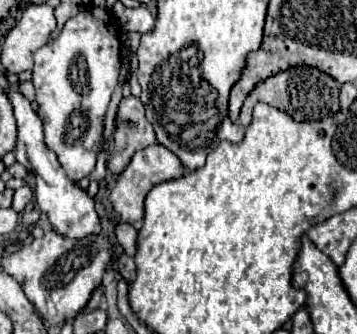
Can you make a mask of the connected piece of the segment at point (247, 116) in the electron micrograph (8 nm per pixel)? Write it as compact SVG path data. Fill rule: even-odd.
M296 66L296 68L290 68L286 72L280 72L264 82L260 82L252 94L246 98L244 106L242 106L242 112L240 112L240 124L244 128L250 126L252 122L252 108L256 102L266 102L278 110L284 110L288 116L292 116L296 122L312 122L312 120L322 120L322 118L328 118L332 114L336 114L340 110L340 102L338 102L338 82L320 72L318 68L312 68L312 66Z

